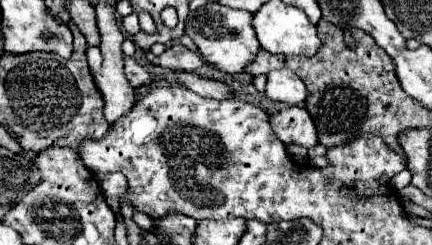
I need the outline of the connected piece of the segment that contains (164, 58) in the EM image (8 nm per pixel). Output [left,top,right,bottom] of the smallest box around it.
[147,45,203,71]

